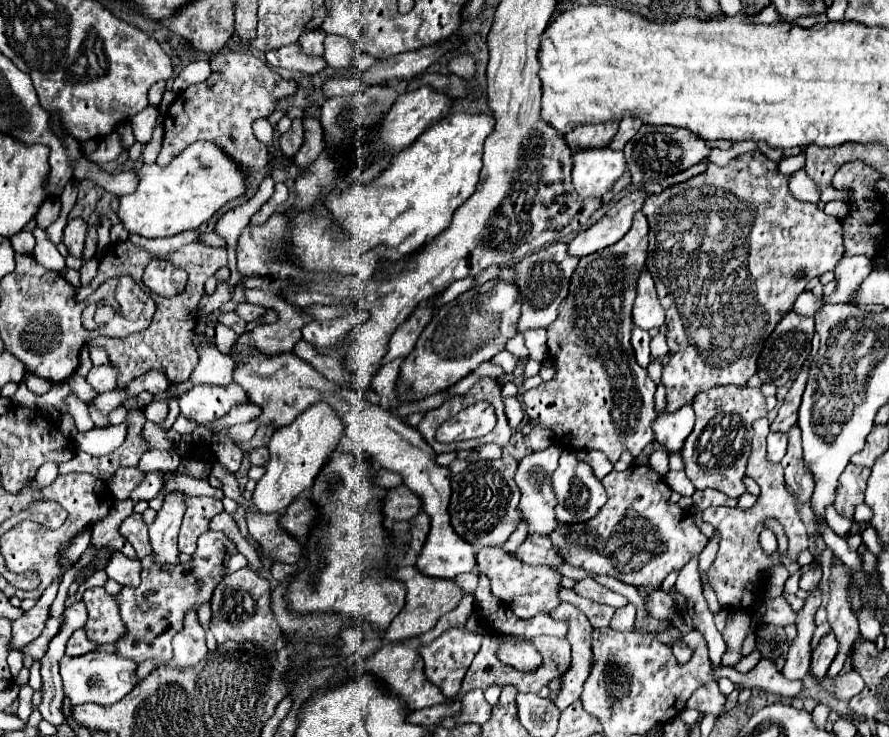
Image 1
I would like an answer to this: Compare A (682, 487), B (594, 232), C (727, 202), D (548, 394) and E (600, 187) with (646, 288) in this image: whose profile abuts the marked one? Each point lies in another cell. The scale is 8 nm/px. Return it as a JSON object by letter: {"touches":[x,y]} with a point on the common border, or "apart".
{"A":"apart","B":"apart","C":{"touches":[656,293]},"D":{"touches":[635,296]},"E":"apart"}

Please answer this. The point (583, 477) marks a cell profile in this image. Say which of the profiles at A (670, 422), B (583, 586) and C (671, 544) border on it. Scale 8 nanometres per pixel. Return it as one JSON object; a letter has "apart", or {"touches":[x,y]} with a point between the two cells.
{"A":"apart","B":"apart","C":{"touches":[596,513]}}

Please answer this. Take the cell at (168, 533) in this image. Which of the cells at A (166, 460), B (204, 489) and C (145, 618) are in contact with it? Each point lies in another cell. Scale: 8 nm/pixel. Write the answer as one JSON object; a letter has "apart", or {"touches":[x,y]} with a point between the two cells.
{"A":"apart","B":{"touches":[178,489]},"C":{"touches":[168,566]}}

